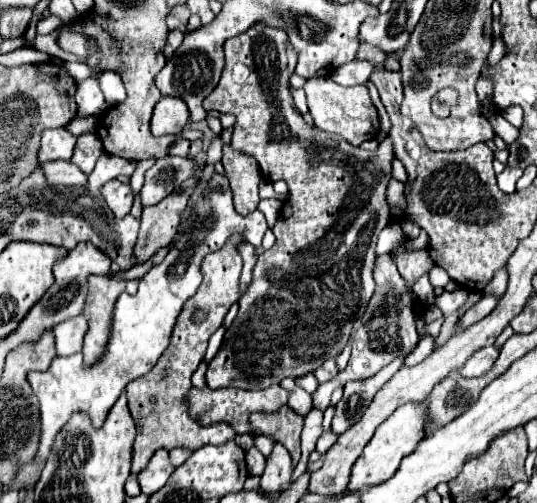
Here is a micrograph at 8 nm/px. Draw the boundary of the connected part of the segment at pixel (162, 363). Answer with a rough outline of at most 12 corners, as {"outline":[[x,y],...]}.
{"outline":[[208,253],[172,343],[126,387],[136,425],[132,477],[158,449],[220,445],[188,407],[210,335],[240,299],[242,257]]}

